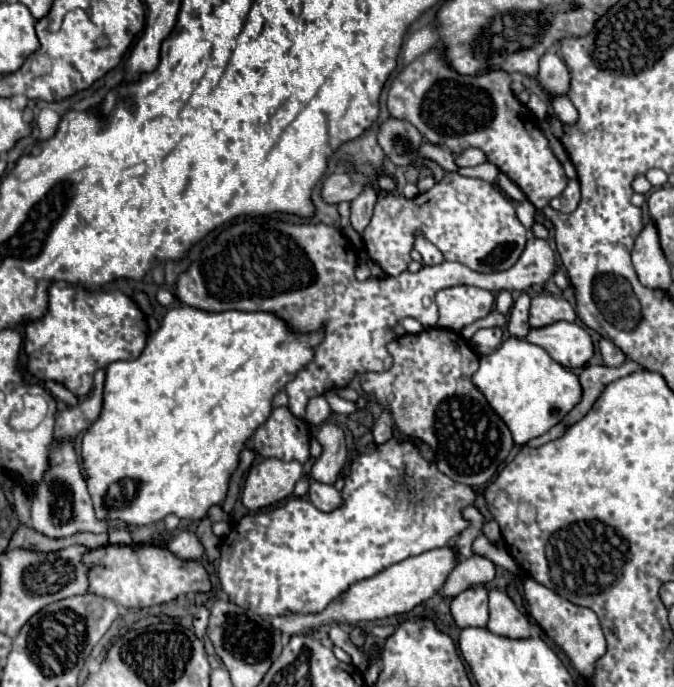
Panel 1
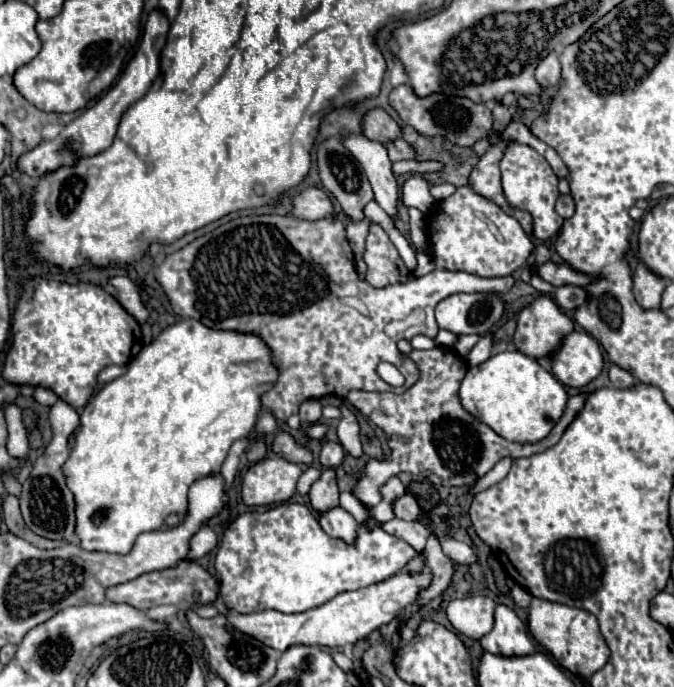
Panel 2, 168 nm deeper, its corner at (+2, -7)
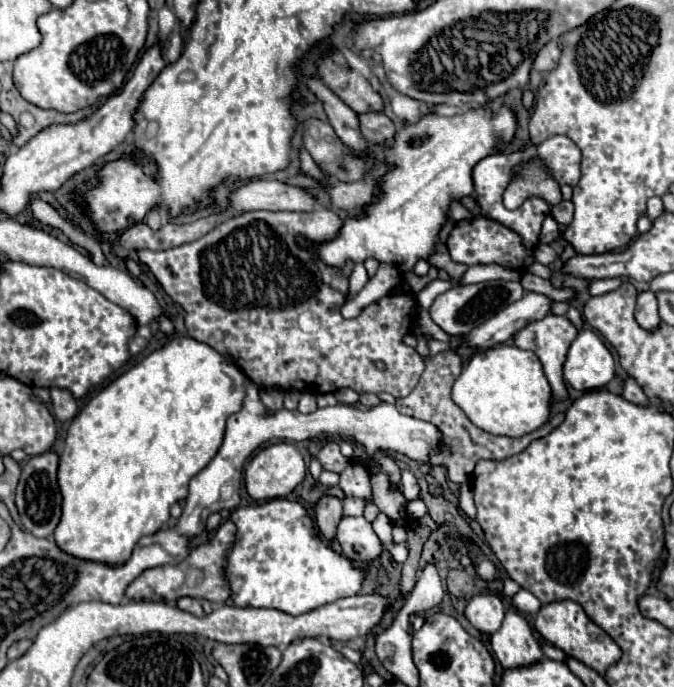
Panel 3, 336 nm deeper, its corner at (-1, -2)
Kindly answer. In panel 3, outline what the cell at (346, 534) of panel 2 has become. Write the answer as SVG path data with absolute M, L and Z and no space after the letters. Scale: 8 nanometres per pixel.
M343 516L337 526L337 544L341 552L361 564L363 560L379 558L383 552L381 540L363 516Z

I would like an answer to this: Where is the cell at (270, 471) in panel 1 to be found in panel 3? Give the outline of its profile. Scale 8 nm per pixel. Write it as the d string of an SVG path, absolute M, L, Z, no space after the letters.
M277 442L263 450L259 450L245 468L245 488L247 494L255 500L273 500L289 496L295 486L299 486L305 478L305 462L295 444Z

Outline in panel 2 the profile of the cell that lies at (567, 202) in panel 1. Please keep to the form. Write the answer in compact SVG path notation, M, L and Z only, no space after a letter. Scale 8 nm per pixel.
M560 195L556 201L556 213L562 219L570 219L574 215L574 201L570 195Z

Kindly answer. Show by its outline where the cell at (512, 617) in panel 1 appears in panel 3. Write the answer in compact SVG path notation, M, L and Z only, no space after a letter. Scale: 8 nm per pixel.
M517 610L505 612L501 628L491 634L491 648L503 668L527 666L527 662L537 662L539 658L545 658L541 644L531 632L531 626Z

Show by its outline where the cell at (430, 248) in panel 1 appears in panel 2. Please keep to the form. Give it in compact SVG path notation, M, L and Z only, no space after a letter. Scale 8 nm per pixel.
M348 133L342 137L344 147L356 157L356 161L364 167L368 181L374 189L376 203L388 213L396 215L396 205L398 205L398 185L396 177L390 169L390 159L382 143L368 139L362 133Z

